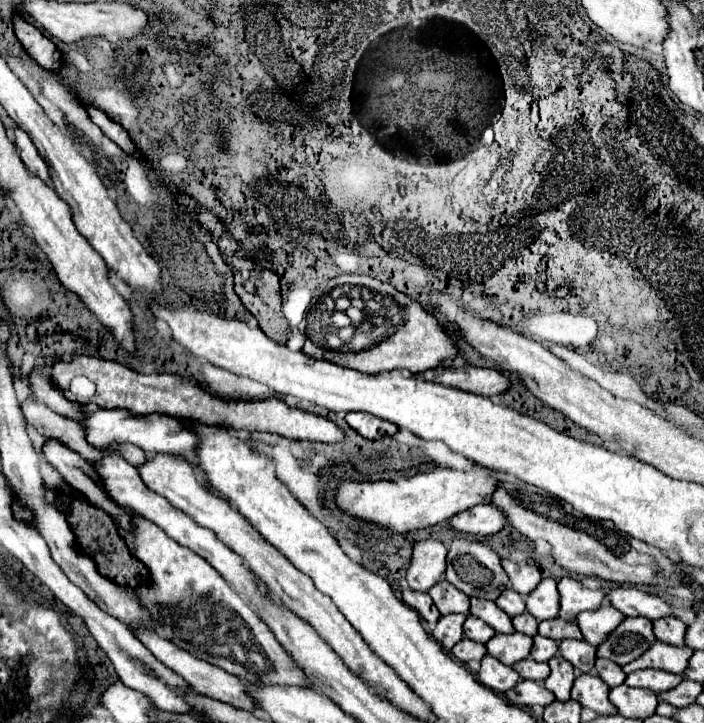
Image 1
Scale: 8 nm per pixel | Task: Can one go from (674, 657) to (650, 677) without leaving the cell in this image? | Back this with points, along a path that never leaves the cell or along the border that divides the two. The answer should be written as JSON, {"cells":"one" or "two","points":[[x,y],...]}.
{"cells":"two","points":[[627,675],[631,674],[632,672],[635,672],[636,670],[643,670],[646,668],[657,668],[661,671],[672,672],[672,674],[683,675]]}

